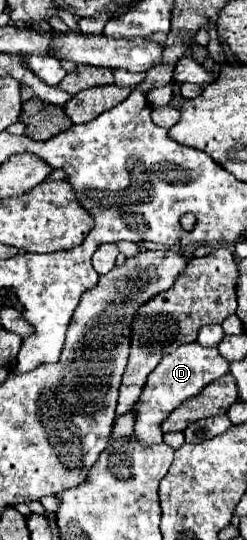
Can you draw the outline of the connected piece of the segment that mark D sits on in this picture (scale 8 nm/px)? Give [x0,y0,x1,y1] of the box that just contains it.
[135,342,229,446]

